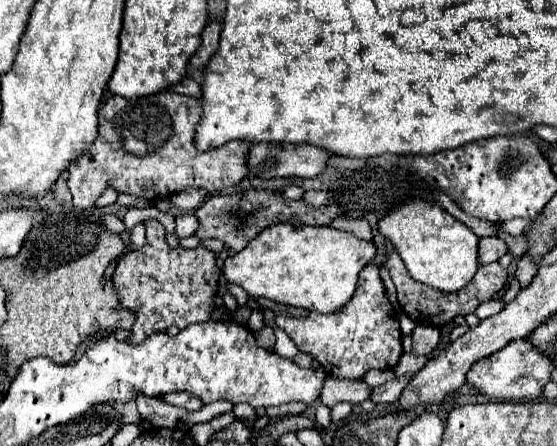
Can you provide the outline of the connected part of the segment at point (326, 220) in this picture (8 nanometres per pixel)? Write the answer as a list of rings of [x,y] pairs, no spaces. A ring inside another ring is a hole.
[[[251,188],[243,194],[211,196],[207,202],[203,202],[195,210],[195,216],[199,220],[199,228],[194,234],[195,237],[201,241],[218,239],[226,247],[237,253],[247,245],[249,240],[253,240],[261,230],[265,230],[273,222],[287,222],[289,218],[299,218],[301,224],[331,224],[331,220],[343,216],[343,210],[337,204],[327,204],[327,206],[321,206],[321,208],[313,208],[311,204],[307,204],[303,200],[283,198],[281,192],[275,192],[275,190],[253,190]],[[209,216],[219,216],[221,220],[209,218]]]

